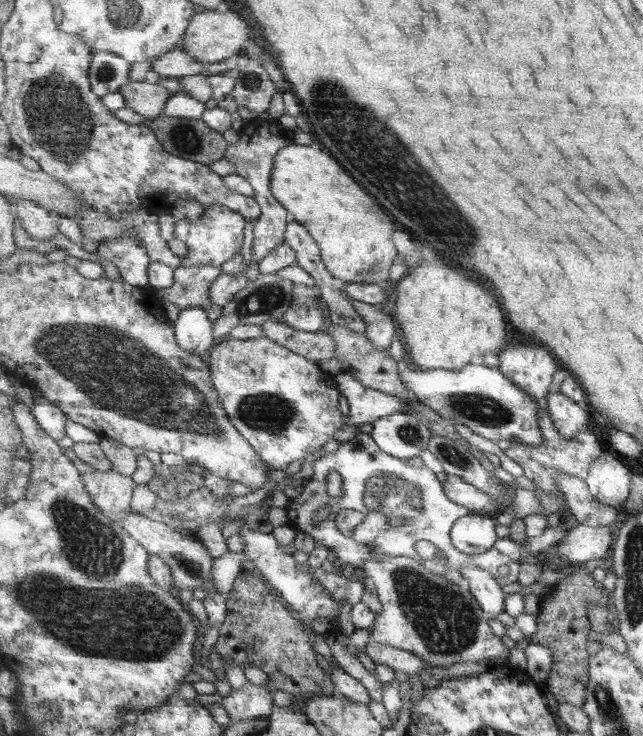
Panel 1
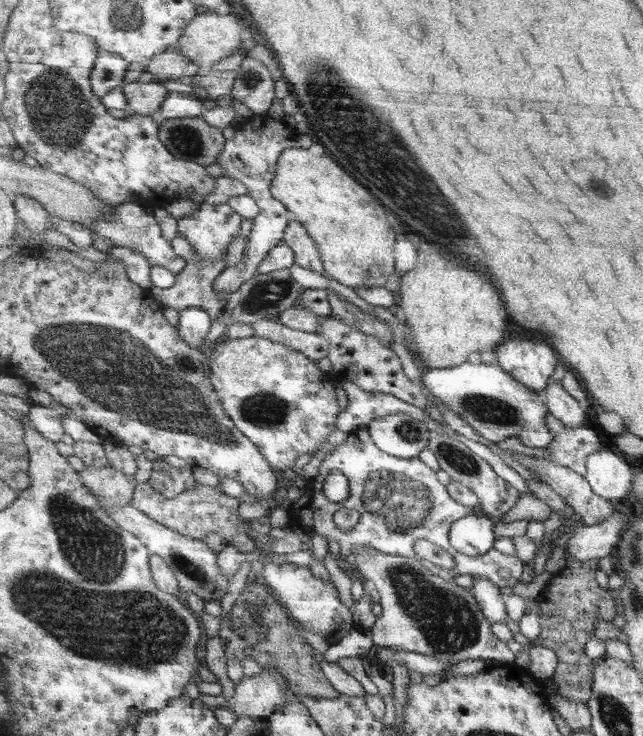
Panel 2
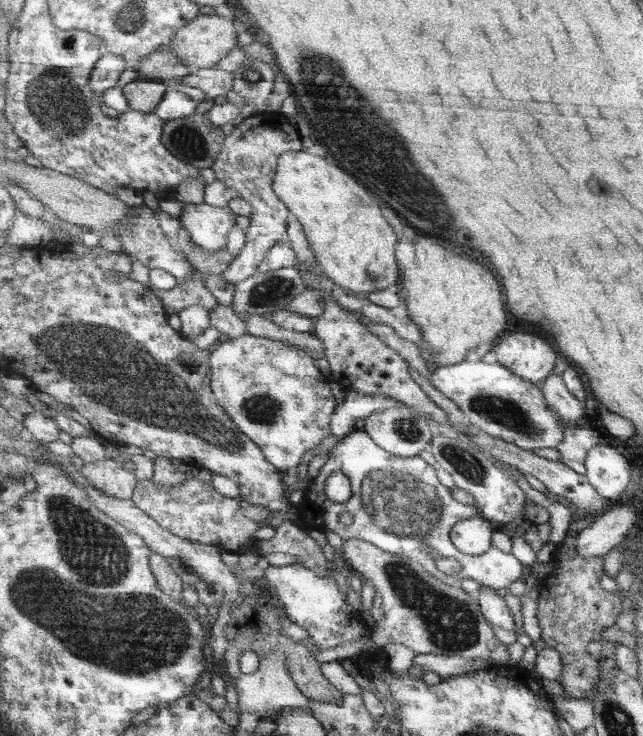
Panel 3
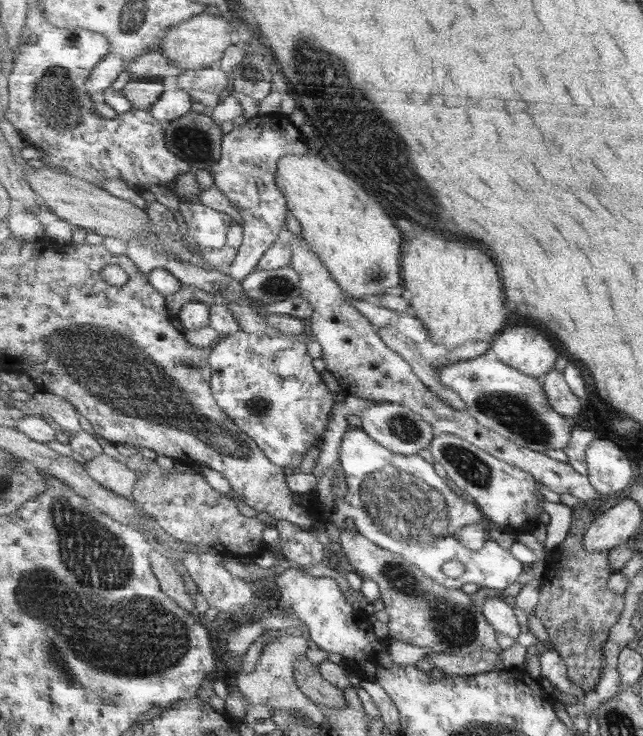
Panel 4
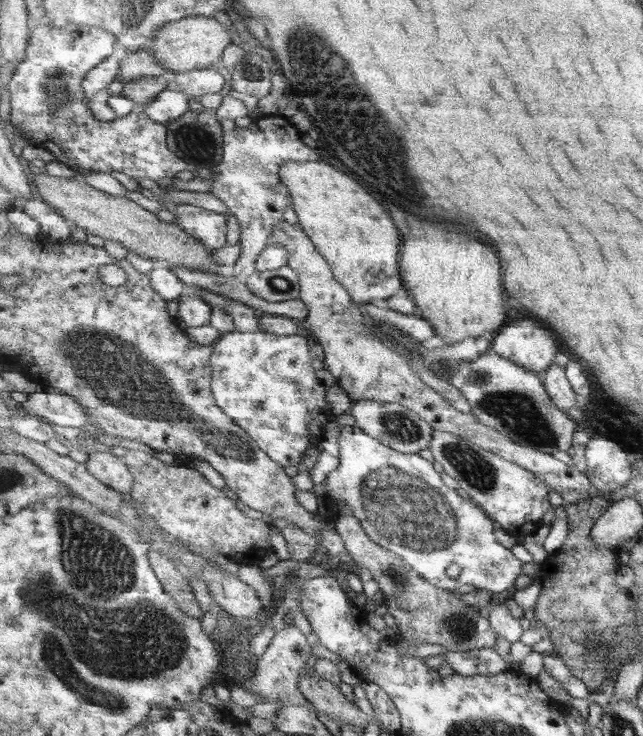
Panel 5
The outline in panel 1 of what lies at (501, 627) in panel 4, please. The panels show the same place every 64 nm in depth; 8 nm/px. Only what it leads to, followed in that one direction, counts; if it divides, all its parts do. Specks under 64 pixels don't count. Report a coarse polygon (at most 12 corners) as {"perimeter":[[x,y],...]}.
{"perimeter":[[460,569],[465,585],[492,618],[506,612],[505,592],[491,572]]}

